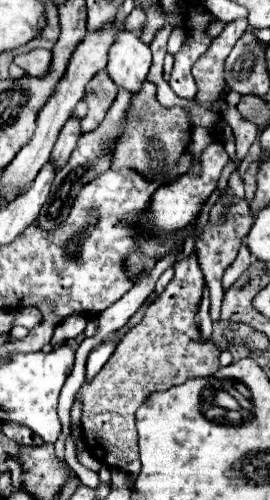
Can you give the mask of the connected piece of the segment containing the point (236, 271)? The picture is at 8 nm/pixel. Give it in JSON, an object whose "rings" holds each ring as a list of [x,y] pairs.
{"rings":[[[242,244],[242,248],[238,250],[236,260],[234,260],[234,262],[226,268],[226,272],[224,272],[224,278],[222,278],[222,286],[224,286],[224,290],[226,290],[232,282],[236,282],[238,276],[240,276],[240,274],[248,268],[248,264],[252,264],[252,262],[254,262],[254,258],[252,258],[248,246]]]}

